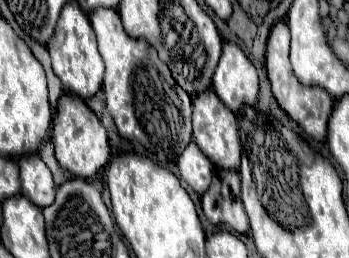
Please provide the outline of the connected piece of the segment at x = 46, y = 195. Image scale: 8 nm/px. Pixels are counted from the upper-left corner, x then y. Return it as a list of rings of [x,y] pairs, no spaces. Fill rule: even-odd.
[[[37,152],[27,154],[27,158],[19,158],[17,164],[21,170],[21,192],[41,208],[49,206],[55,198],[55,182],[41,156]]]

